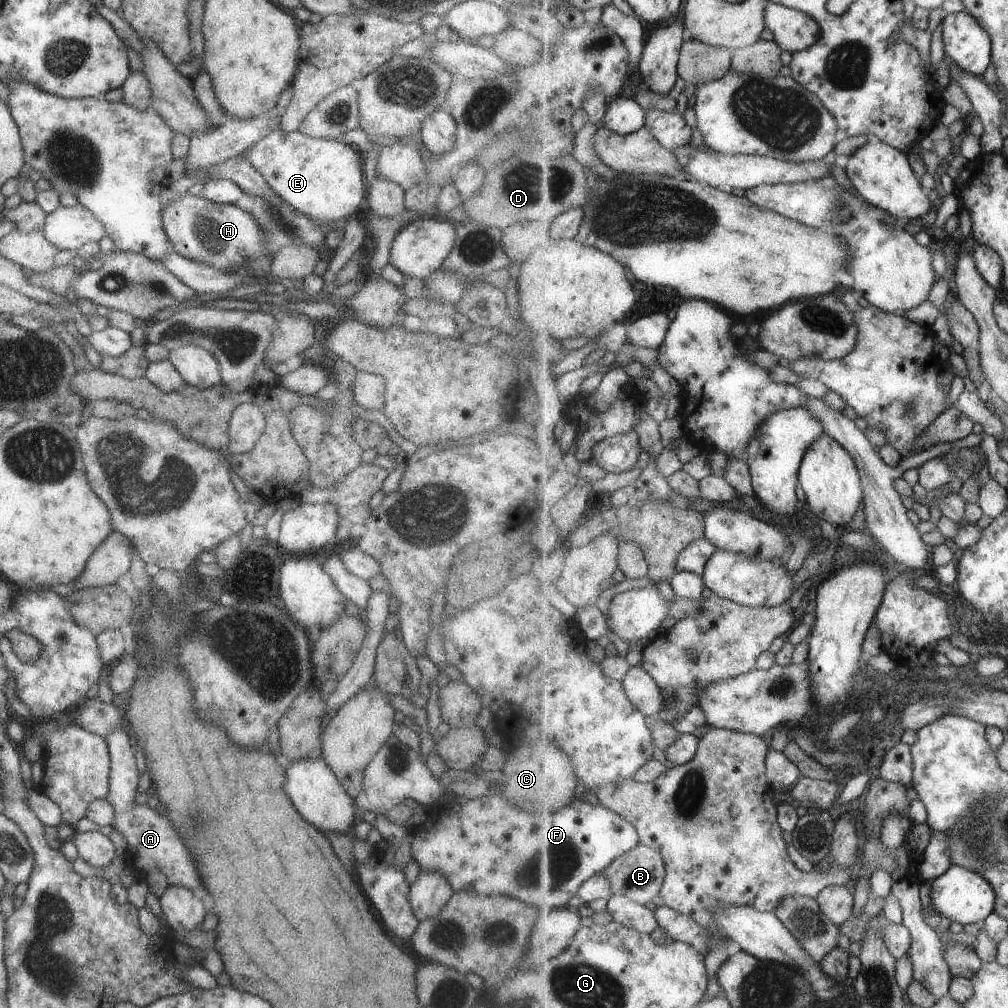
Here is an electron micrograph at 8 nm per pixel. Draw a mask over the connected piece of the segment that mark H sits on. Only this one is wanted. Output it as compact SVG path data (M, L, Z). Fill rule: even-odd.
M187 192L179 199L168 202L159 214L166 240L178 256L221 268L249 260L253 262L251 270L258 278L265 277L269 272L269 254L263 259L263 232L257 222L236 204L210 202Z

